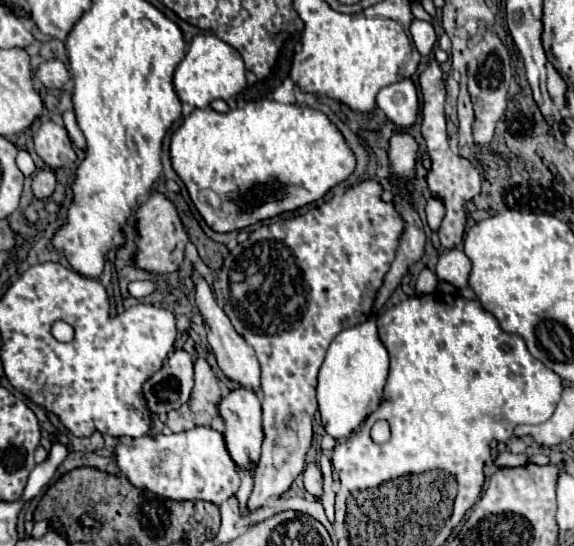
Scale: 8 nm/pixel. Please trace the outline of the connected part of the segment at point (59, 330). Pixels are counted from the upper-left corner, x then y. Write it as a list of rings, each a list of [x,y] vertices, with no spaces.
[[[61,320],[52,325],[51,333],[60,342],[70,342],[74,338],[72,326]]]

